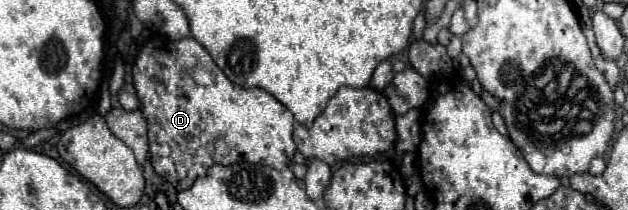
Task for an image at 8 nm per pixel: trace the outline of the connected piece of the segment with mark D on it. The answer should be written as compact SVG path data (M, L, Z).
M164 35L152 37L138 53L132 67L132 83L142 103L142 113L148 121L150 161L158 175L166 177L176 191L188 189L198 177L204 177L214 163L232 165L238 159L248 163L262 163L274 169L292 165L296 145L292 141L294 115L264 89L242 89L234 85L212 61L208 51L192 37L170 41Z

